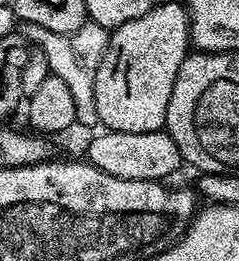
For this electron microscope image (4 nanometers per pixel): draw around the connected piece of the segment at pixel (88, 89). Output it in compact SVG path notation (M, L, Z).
M86 22L71 34L55 34L55 30L43 30L43 26L26 24L23 32L34 45L39 46L41 53L47 58L50 73L63 78L63 82L71 90L77 124L80 127L96 129L99 121L95 108L95 76L104 51L107 50L110 29Z

